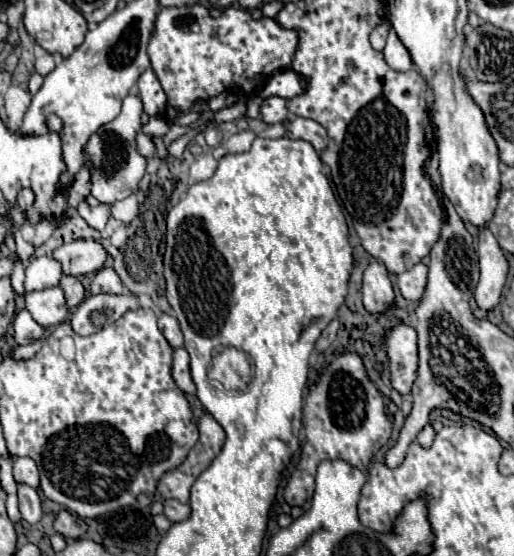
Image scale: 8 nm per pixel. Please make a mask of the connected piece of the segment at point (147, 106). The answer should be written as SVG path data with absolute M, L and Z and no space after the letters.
M147 69L139 81L137 81L137 89L139 89L139 97L143 101L143 109L147 115L157 115L165 111L167 105L167 97L161 89L161 83L157 81L155 73L151 69Z

